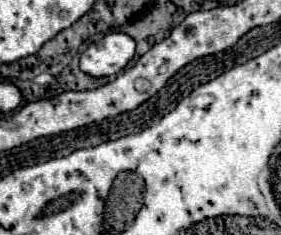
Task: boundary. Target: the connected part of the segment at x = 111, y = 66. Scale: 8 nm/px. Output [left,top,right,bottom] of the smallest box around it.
[81,31,135,77]

